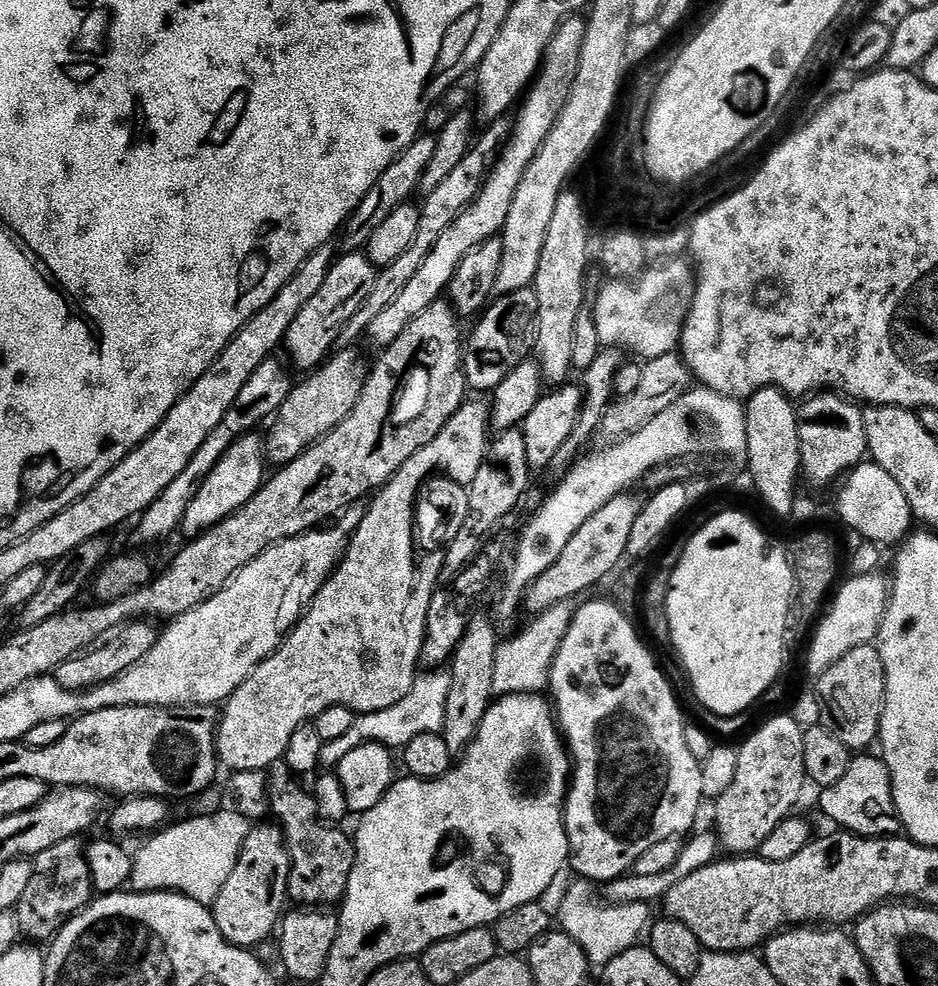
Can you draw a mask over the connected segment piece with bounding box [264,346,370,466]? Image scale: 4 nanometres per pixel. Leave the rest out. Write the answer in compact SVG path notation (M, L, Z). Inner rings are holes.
M352 346L341 347L319 368L305 375L308 377L301 384L299 381L293 387L286 402L282 402L282 406L276 411L270 424L272 429L266 432L264 454L269 465L289 464L294 458L303 454L310 445L316 444L323 436L330 434L330 430L334 430L334 426L338 426L350 414L350 410L354 410L370 371L369 365L367 363L364 365L360 361L356 350Z

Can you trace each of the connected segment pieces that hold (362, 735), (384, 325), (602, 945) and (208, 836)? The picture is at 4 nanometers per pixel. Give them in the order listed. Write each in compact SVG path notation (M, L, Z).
M428 670L414 682L410 694L402 698L402 702L394 702L394 706L386 706L386 710L365 712L357 715L354 727L343 738L335 742L324 742L320 768L335 770L338 762L363 744L385 744L393 750L402 750L411 740L418 738L418 734L430 734L442 730L446 718L446 698L450 694L450 671Z
M573 14L558 26L550 46L544 51L544 63L540 65L536 79L532 81L515 113L516 124L514 120L508 143L504 145L496 163L492 165L492 171L484 181L482 190L476 195L476 200L440 235L438 242L434 242L426 262L418 266L414 278L406 282L402 294L398 294L398 298L394 298L394 302L390 302L390 306L386 306L386 310L382 310L382 314L378 314L374 322L370 322L366 340L369 340L376 350L390 347L404 333L406 326L410 326L410 322L414 322L414 318L422 314L422 310L429 308L435 300L441 299L447 293L450 278L454 278L454 270L458 270L462 258L466 258L470 250L503 233L506 218L510 214L510 202L514 202L514 194L518 190L518 182L522 182L526 166L530 166L542 142L550 134L554 122L560 117L560 112L564 109L570 90L574 86L582 54L582 42L585 38L586 20L583 15Z
M576 880L565 894L558 910L556 922L559 929L570 934L587 955L591 965L603 966L608 964L618 954L635 947L639 943L639 936L645 933L648 920L649 905L642 903L610 904L602 901L599 895L591 890L589 881Z
M214 810L209 816L196 816L193 820L184 820L181 824L175 822L169 823L167 826L159 829L155 834L149 835L148 840L140 849L135 849L132 857L132 879L130 881L131 891L134 892L180 892L183 896L194 898L194 902L199 904L212 905L218 898L218 894L222 890L222 886L226 886L226 878L230 878L230 870L234 870L234 866L238 862L238 854L242 850L242 842L248 837L250 831L250 821L242 818L242 814L230 814L221 810Z

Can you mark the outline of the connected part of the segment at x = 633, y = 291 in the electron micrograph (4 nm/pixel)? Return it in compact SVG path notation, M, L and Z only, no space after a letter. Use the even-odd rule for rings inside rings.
M664 258L649 263L634 283L628 278L616 278L608 283L612 284L597 294L592 308L594 326L598 326L598 338L604 348L633 352L644 356L645 361L677 351L696 293L696 273L687 259Z

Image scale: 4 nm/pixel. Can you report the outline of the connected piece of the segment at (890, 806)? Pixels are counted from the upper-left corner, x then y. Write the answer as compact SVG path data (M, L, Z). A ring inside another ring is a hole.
M872 754L853 755L848 764L846 774L842 774L842 779L834 782L834 786L823 789L820 795L820 808L824 811L824 816L828 820L836 823L837 829L853 832L856 836L894 836L901 831L902 825L900 815L894 806L894 790L892 789L892 779L888 773L888 767L879 755Z

